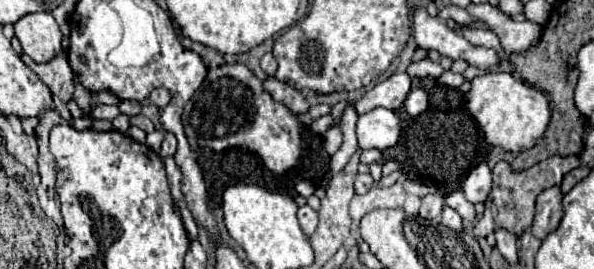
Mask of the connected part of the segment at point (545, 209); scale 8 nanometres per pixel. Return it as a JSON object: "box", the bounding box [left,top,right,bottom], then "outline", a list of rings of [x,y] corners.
{"box":[532,186,562,238],"outline":[[[558,186],[542,190],[536,198],[536,212],[532,222],[532,234],[536,238],[546,238],[552,230],[558,228],[562,220],[562,192]]]}

